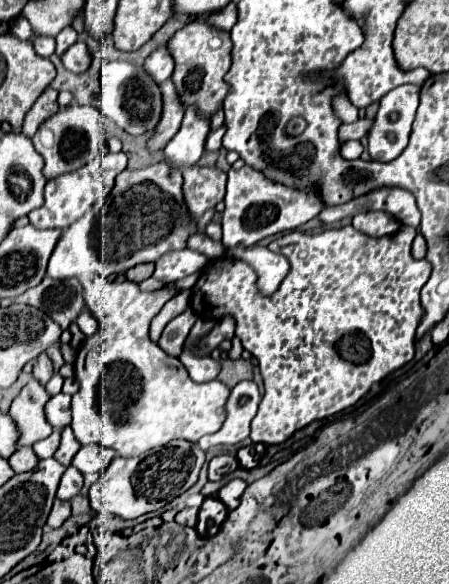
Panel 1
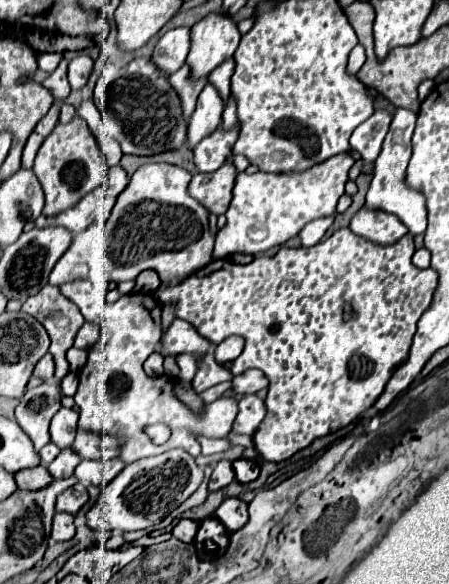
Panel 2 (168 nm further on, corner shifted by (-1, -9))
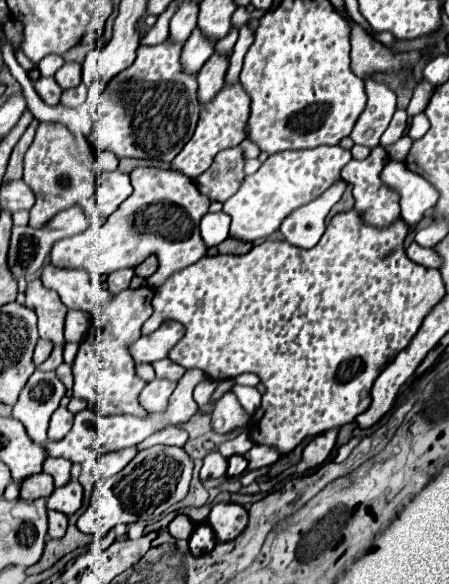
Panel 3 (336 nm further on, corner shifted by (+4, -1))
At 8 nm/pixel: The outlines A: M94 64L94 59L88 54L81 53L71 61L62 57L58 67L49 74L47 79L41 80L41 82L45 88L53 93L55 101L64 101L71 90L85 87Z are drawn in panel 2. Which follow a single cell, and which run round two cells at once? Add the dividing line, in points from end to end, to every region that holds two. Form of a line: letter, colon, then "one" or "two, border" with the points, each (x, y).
A: two, border (70, 61), (67, 65), (67, 79), (72, 89)

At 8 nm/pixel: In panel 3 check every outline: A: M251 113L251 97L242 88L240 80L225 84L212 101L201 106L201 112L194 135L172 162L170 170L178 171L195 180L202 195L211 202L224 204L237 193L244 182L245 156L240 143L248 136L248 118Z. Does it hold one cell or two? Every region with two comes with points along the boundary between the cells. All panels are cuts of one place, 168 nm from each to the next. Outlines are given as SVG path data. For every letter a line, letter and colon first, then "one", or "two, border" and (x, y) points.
A: two, border (239, 146), (224, 148), (213, 159), (207, 169), (194, 179)

